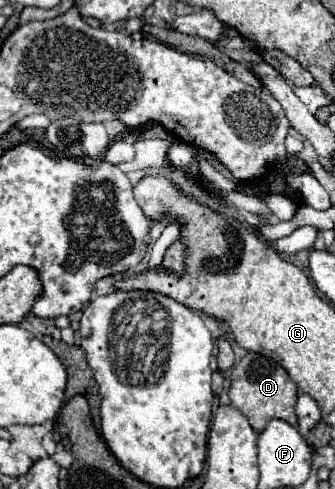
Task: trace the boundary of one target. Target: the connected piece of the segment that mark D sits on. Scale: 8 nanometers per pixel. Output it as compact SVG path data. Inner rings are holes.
M247 353L239 365L233 369L231 373L231 389L229 389L229 397L231 397L231 405L237 407L251 423L251 427L261 433L265 429L265 425L271 419L281 419L287 421L289 425L297 427L297 415L295 415L295 403L297 403L297 385L291 381L291 377L287 375L287 371L257 353Z

